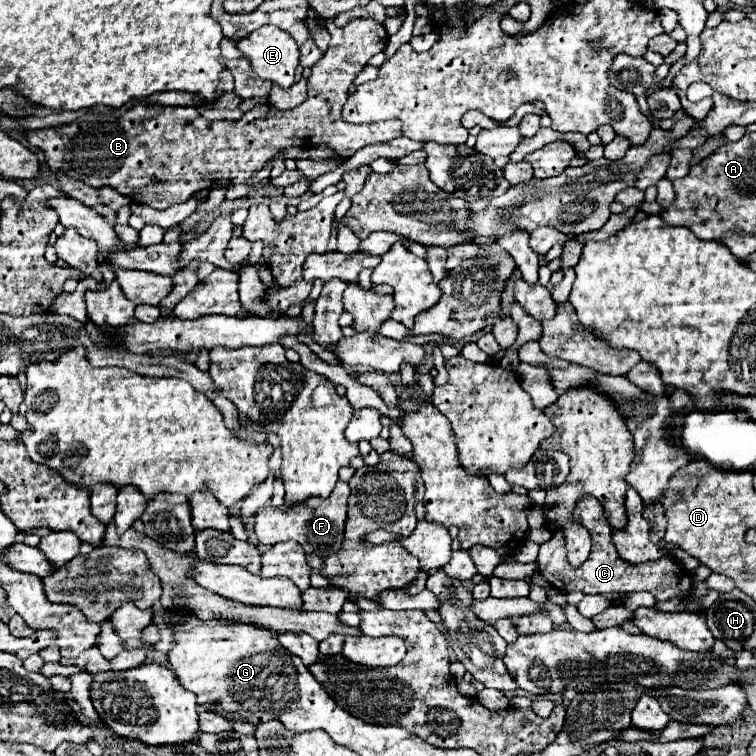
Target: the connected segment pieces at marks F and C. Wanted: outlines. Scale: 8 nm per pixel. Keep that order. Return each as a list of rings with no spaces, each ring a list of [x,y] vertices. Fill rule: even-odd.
[[[339,480],[335,490],[331,492],[329,498],[319,498],[311,496],[305,502],[293,504],[293,506],[265,506],[255,514],[255,536],[259,538],[261,544],[277,544],[285,540],[295,540],[303,546],[307,554],[317,554],[317,556],[327,556],[339,550],[343,542],[343,528],[345,528],[345,518],[347,518],[347,498],[349,498],[349,486],[347,482]]]
[[[583,496],[573,510],[573,520],[579,522],[581,526],[585,526],[591,536],[593,536],[593,548],[589,558],[579,566],[573,568],[567,562],[565,556],[565,534],[563,530],[555,530],[551,540],[543,542],[539,546],[539,556],[537,556],[537,568],[539,572],[545,576],[545,580],[555,586],[557,590],[563,592],[573,592],[573,590],[581,590],[583,594],[629,594],[629,592],[639,592],[639,590],[647,590],[651,592],[657,600],[667,600],[677,596],[681,590],[689,590],[691,586],[691,578],[683,578],[685,570],[681,568],[681,564],[671,558],[671,556],[663,556],[659,560],[651,560],[651,562],[643,562],[643,564],[629,564],[625,560],[619,558],[613,540],[611,540],[611,526],[603,514],[601,502],[593,496]]]

